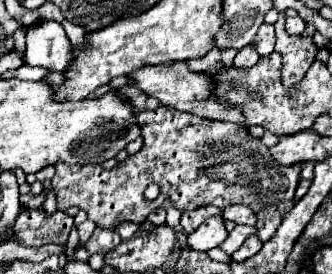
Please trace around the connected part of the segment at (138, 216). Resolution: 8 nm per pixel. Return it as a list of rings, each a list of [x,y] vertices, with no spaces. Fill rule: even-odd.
[[[164,104],[156,110],[140,112],[136,120],[142,128],[144,144],[136,154],[118,162],[112,170],[104,170],[102,166],[54,164],[56,174],[52,178],[52,186],[58,198],[58,210],[66,212],[70,206],[82,208],[88,212],[88,220],[96,222],[96,226],[114,230],[122,222],[142,224],[148,218],[148,212],[164,206],[168,198],[170,204],[182,212],[204,204],[218,208],[244,204],[258,216],[258,238],[262,242],[270,240],[282,222],[282,216],[294,204],[300,164],[290,168],[280,166],[266,154],[264,146],[258,144],[250,150],[250,142],[258,140],[248,134],[234,134],[248,132],[242,124],[238,126],[232,122],[198,118]],[[148,184],[160,186],[160,196],[152,202],[144,198]]]

